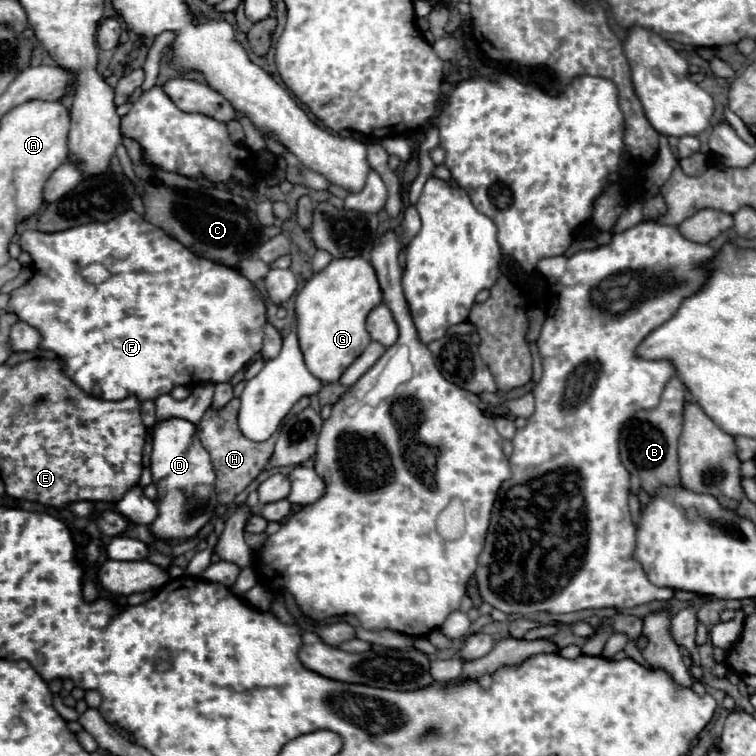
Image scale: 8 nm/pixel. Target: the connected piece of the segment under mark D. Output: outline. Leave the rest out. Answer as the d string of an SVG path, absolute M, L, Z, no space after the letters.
M184 418L160 420L152 428L152 480L158 488L158 520L150 526L158 538L180 542L194 536L214 514L216 492L214 492L214 470L210 464L210 454L202 448L196 426Z

